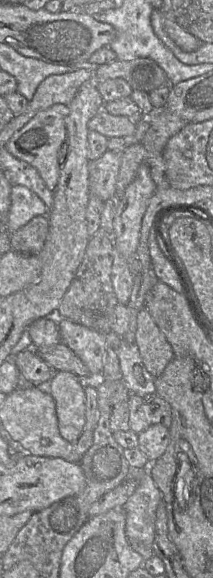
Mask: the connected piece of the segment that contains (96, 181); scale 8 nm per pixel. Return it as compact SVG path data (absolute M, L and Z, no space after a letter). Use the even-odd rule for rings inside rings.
M107 150L100 158L90 161L89 193L106 203L116 195L118 174L121 167L122 153Z

